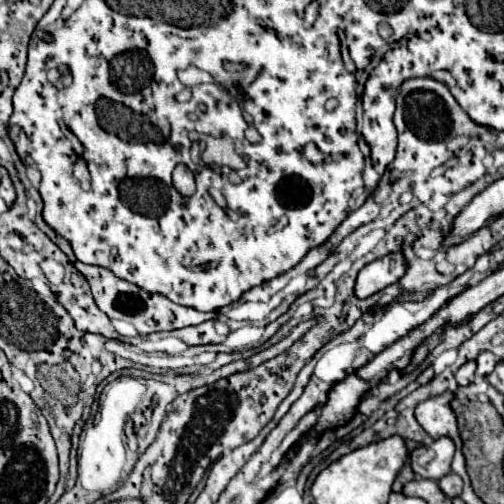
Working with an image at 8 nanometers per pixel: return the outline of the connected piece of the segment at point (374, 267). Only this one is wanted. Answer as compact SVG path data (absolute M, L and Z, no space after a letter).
M389 253L381 259L375 259L373 263L365 265L359 271L357 285L355 285L355 295L365 299L393 283L397 283L405 275L405 255L403 253Z

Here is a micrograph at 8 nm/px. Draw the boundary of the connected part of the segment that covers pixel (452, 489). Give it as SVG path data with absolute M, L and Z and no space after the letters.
M447 473L447 475L441 477L437 483L439 483L441 491L443 491L447 497L459 495L459 493L461 493L461 487L463 487L463 481L461 481L461 477L459 477L457 473Z

